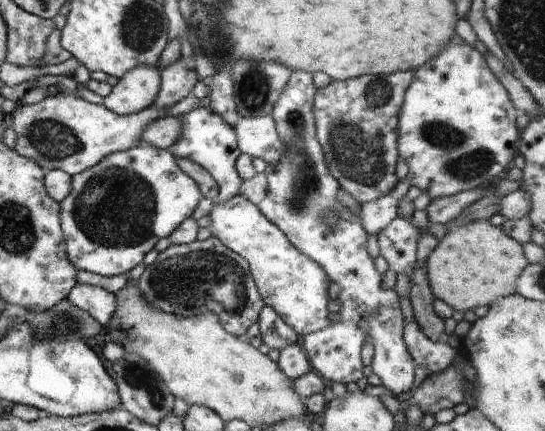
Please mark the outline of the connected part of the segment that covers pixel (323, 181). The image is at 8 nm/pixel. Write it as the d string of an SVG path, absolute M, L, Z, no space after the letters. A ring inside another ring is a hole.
M292 71L271 113L278 135L288 147L287 157L278 165L268 164L265 169L267 194L257 208L286 234L299 252L314 260L332 282L342 287L338 297L342 302L339 311L341 320L302 337L303 350L312 370L322 376L327 384L337 381L350 385L350 381L357 382L369 371L380 377L382 385L394 397L408 393L414 387L416 365L403 340L405 323L400 298L395 288L384 287L384 274L376 270L374 259L366 250L369 235L360 219L337 198L341 185L332 177L326 165L312 113L317 90L313 74ZM366 342L374 346L373 360L368 369L361 360L361 349Z

